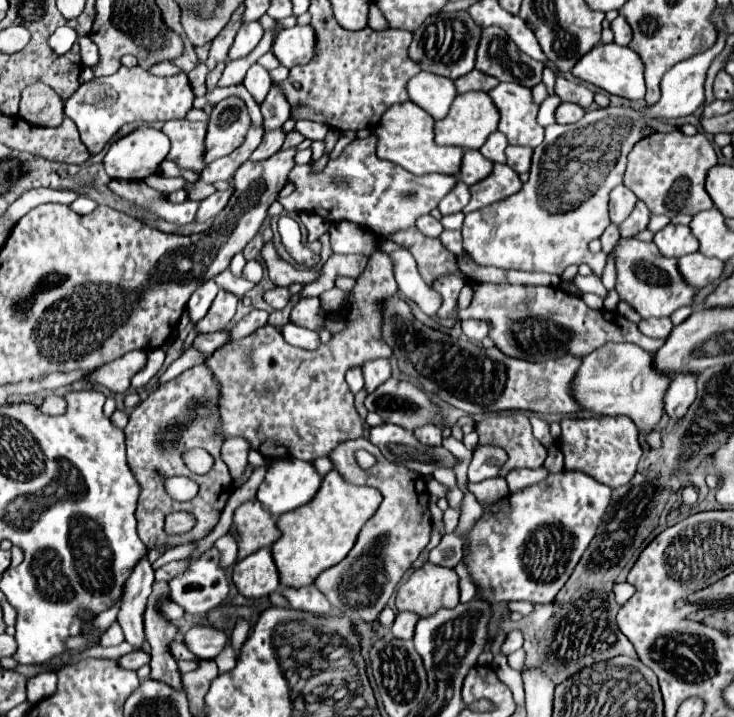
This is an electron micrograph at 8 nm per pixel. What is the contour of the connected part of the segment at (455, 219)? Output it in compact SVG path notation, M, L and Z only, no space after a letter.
M459 212L459 214L449 214L449 216L443 216L441 218L441 224L445 226L445 230L461 230L461 224L463 224L463 214Z

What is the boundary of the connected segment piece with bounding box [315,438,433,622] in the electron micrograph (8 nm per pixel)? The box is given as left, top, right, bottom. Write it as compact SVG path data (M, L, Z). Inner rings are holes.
M357 438L339 444L329 454L329 458L335 470L349 484L377 488L383 496L383 502L379 504L377 512L369 518L369 522L361 528L351 552L339 564L321 572L315 580L315 586L327 596L327 600L337 608L341 616L373 622L379 618L391 594L397 590L401 576L407 572L407 568L431 540L433 522L429 512L429 492L425 486L425 478L421 474L389 462L375 446L371 446L367 438ZM357 450L371 452L377 458L377 462L371 468L363 470L355 460Z

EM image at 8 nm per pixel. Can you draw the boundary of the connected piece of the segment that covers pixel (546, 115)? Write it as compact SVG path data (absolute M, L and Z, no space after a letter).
M549 96L543 104L541 104L541 108L539 108L539 116L537 116L537 122L545 128L545 126L549 126L549 124L553 124L555 122L555 106L559 106L561 102L559 102L559 98L557 96Z

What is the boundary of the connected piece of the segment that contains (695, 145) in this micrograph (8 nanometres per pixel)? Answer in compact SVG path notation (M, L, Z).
M673 130L673 132L655 132L649 134L647 138L639 140L633 150L627 156L627 170L625 170L625 180L623 184L639 198L647 204L647 208L651 210L651 214L665 214L669 218L673 218L675 214L697 214L701 210L711 210L713 208L713 200L709 198L707 190L705 190L705 176L709 172L709 168L713 168L717 164L717 154L711 146L711 142L705 138L705 134L695 134L695 136L685 136L679 134L681 130Z

